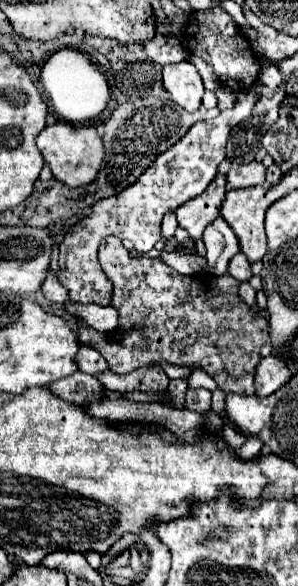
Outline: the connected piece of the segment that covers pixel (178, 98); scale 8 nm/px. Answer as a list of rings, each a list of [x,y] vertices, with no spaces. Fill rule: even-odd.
[[[190,62],[168,64],[162,68],[164,88],[170,92],[172,100],[182,106],[186,112],[200,108],[204,86],[198,70]]]

